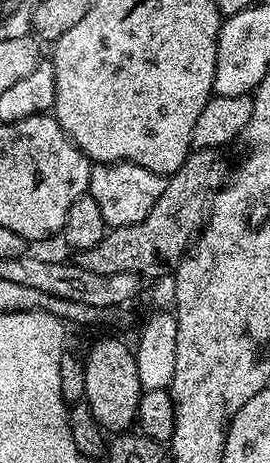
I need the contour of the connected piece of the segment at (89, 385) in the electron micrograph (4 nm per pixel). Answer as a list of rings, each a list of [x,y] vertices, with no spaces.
[[[101,339],[89,351],[84,360],[85,393],[84,402],[89,404],[95,421],[106,433],[124,433],[137,422],[139,397],[143,390],[139,381],[137,356],[134,348],[121,339]]]

